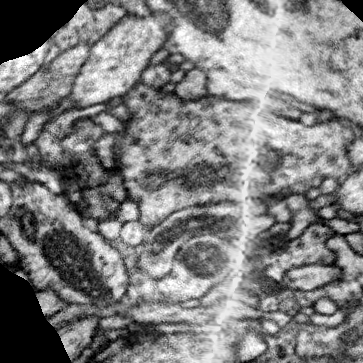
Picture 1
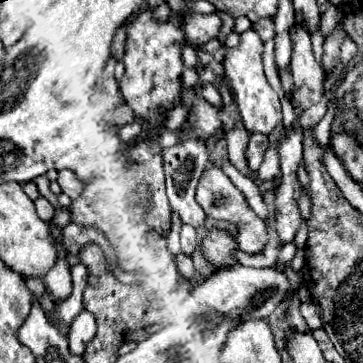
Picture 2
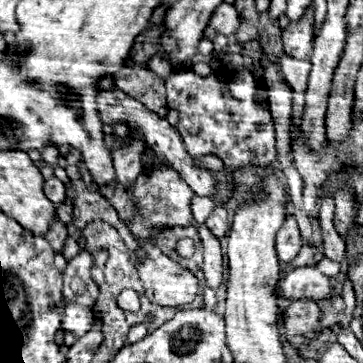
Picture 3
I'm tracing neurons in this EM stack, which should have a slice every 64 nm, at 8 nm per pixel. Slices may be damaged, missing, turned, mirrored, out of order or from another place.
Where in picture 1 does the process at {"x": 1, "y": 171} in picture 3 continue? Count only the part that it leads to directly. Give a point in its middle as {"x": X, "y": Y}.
{"x": 115, "y": 61}

